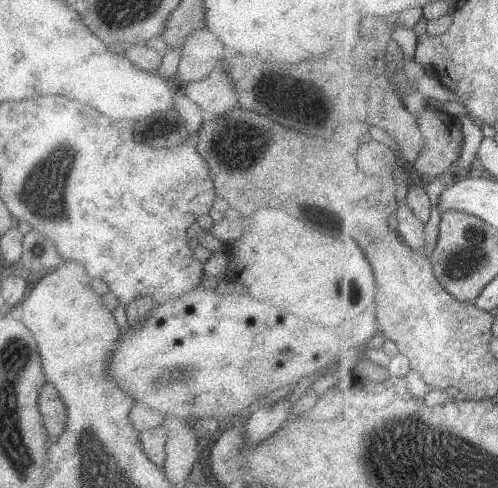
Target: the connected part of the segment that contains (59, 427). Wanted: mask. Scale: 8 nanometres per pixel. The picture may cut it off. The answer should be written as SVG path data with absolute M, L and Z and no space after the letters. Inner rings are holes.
M49 381L43 383L39 391L37 410L39 410L43 426L50 436L58 437L65 430L65 424L67 424L65 404Z

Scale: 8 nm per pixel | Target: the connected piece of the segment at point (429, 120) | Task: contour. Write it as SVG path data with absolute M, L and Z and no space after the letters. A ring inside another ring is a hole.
M427 107L418 115L418 118L420 130L417 137L420 141L422 141L420 137L425 138L425 146L421 148L421 152L419 152L415 161L412 162L412 166L419 176L424 177L424 179L431 180L433 177L445 176L445 174L451 171L451 164L459 156L464 155L463 144L465 144L465 136L463 136L463 132L461 131L461 122L455 115L450 115L447 112L435 112Z

